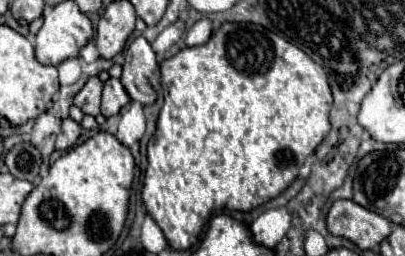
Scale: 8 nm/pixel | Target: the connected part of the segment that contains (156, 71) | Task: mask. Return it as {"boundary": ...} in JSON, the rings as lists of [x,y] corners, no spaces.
{"boundary":[[[136,37],[126,53],[122,65],[122,85],[128,91],[132,101],[140,101],[142,105],[152,105],[156,101],[156,91],[160,85],[160,67],[156,61],[156,53],[144,37]]]}

